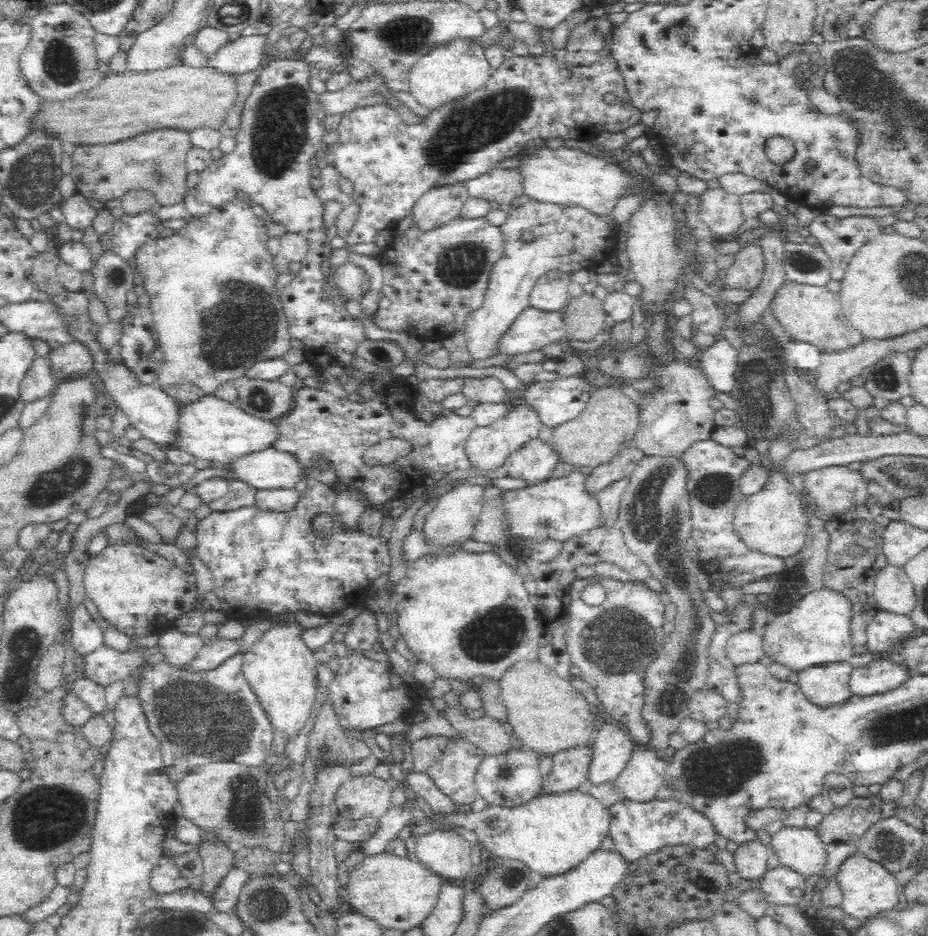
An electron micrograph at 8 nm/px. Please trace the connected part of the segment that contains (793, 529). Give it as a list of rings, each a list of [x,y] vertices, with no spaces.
[[[772,475],[766,488],[754,496],[746,496],[737,506],[733,526],[746,546],[756,554],[786,558],[804,546],[806,517],[797,498],[795,485],[786,477]]]

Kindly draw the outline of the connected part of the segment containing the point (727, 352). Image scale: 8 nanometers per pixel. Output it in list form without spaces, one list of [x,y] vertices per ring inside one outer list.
[[[720,337],[713,346],[699,352],[696,358],[698,365],[707,374],[709,383],[717,392],[728,392],[736,384],[736,371],[739,351],[723,337]]]

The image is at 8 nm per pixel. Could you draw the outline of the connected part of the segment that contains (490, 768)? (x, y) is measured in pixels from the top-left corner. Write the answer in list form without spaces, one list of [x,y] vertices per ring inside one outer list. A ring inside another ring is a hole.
[[[517,743],[512,744],[508,751],[486,755],[475,776],[477,794],[483,796],[489,804],[500,804],[508,807],[528,802],[538,792],[538,788],[544,784],[539,764],[540,760],[548,757],[553,757],[553,754],[538,753],[538,751]]]

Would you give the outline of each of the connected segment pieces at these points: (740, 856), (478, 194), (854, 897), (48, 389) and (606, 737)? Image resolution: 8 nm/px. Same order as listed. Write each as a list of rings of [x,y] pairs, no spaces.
[[[758,839],[738,845],[732,853],[734,866],[736,866],[735,872],[742,879],[749,881],[760,879],[766,871],[765,865],[768,855],[766,845]]]
[[[491,169],[486,174],[466,181],[464,189],[468,198],[508,205],[522,195],[522,183],[516,169]]]
[[[858,848],[852,850],[842,860],[835,879],[843,894],[841,908],[851,917],[867,920],[876,917],[882,910],[892,912],[892,908],[898,903],[898,894],[901,892],[901,888],[897,884],[896,877],[886,867],[878,864],[874,859],[868,858]]]
[[[36,358],[34,366],[26,373],[19,386],[19,400],[31,403],[51,395],[57,385],[50,375],[50,367],[44,358]]]
[[[604,724],[595,739],[596,748],[589,774],[591,784],[616,780],[635,752],[634,741],[624,725]]]

